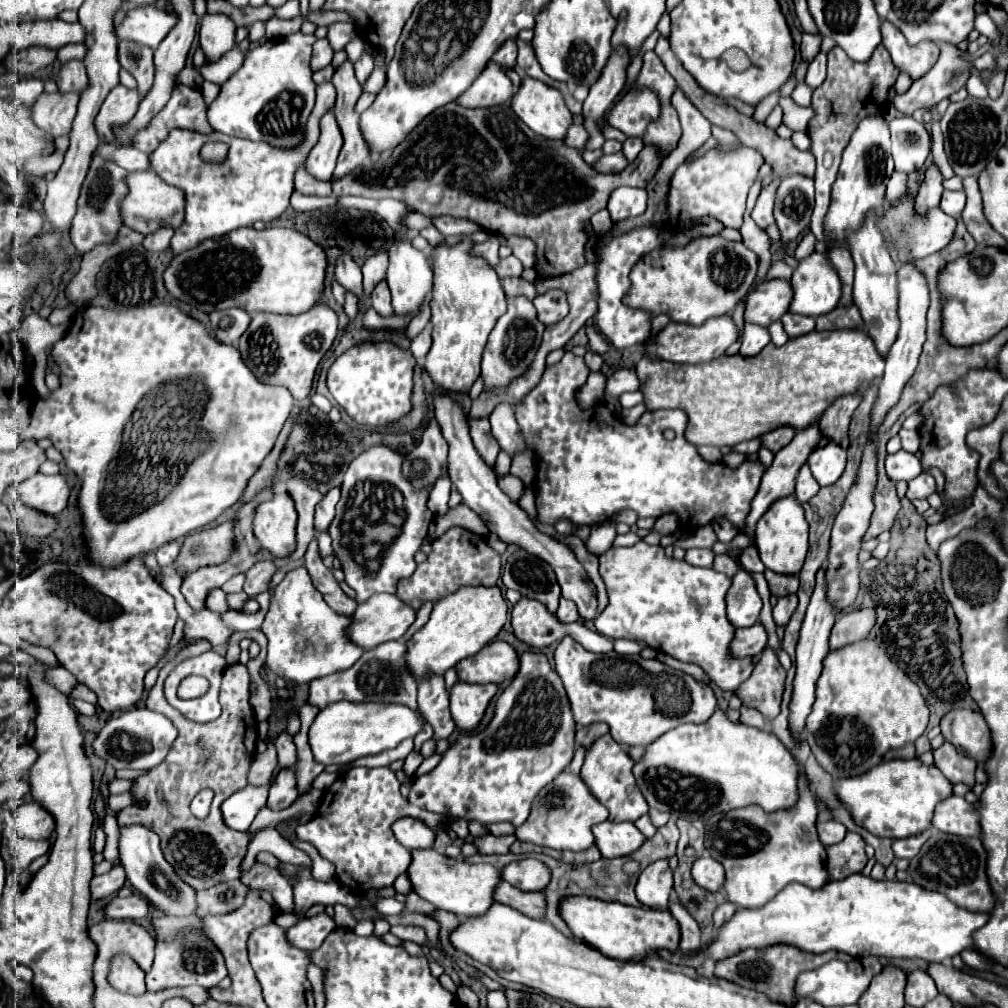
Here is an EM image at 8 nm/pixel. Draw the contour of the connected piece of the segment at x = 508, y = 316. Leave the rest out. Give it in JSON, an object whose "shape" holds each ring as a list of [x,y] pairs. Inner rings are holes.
{"shape":[[[526,296],[508,298],[508,310],[496,320],[496,326],[490,332],[484,350],[484,358],[482,358],[484,388],[506,386],[508,380],[514,380],[516,376],[524,374],[524,370],[528,370],[528,364],[534,360],[534,354],[542,340],[542,332],[544,332],[544,324],[540,324],[534,304]]]}

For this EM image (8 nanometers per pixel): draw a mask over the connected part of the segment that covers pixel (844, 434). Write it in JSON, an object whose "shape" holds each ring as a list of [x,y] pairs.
{"shape":[[[844,396],[844,400],[836,400],[828,412],[824,412],[824,420],[820,420],[820,432],[824,438],[830,438],[832,442],[840,444],[842,448],[848,448],[848,424],[852,418],[852,412],[860,404],[862,396]]]}

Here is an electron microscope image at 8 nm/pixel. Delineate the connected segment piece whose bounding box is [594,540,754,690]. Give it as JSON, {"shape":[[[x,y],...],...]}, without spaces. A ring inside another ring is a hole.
{"shape":[[[640,540],[638,544],[634,544],[634,546],[630,546],[630,548],[610,548],[608,552],[604,552],[602,556],[600,556],[600,576],[602,576],[602,580],[604,580],[604,584],[606,584],[606,592],[608,592],[608,606],[600,612],[600,616],[594,620],[594,626],[596,626],[596,630],[600,632],[600,634],[604,634],[604,636],[608,636],[608,638],[628,638],[628,640],[634,640],[634,642],[646,642],[650,648],[654,648],[654,650],[660,650],[660,652],[664,652],[664,654],[670,654],[670,656],[674,656],[676,660],[680,660],[680,662],[692,662],[692,664],[698,664],[708,676],[710,676],[710,680],[712,682],[716,682],[722,690],[736,690],[748,676],[750,676],[750,672],[752,672],[752,658],[732,658],[730,656],[730,650],[728,650],[728,646],[730,646],[730,642],[732,642],[732,638],[734,638],[734,626],[728,622],[728,618],[726,618],[726,602],[724,602],[724,596],[726,596],[726,590],[730,588],[730,578],[726,576],[726,574],[720,574],[720,572],[714,572],[712,568],[700,568],[700,566],[692,566],[692,564],[688,564],[688,562],[684,562],[684,560],[676,560],[676,558],[668,558],[666,554],[664,554],[664,548],[662,546],[650,546],[650,544],[646,544],[644,540]]]}

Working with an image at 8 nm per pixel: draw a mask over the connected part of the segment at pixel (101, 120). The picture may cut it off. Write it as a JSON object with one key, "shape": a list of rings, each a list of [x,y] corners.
{"shape":[[[122,84],[114,86],[110,94],[106,96],[100,114],[96,116],[96,130],[102,142],[110,142],[112,136],[112,126],[116,124],[126,124],[138,110],[140,104],[140,92],[130,90]]]}

